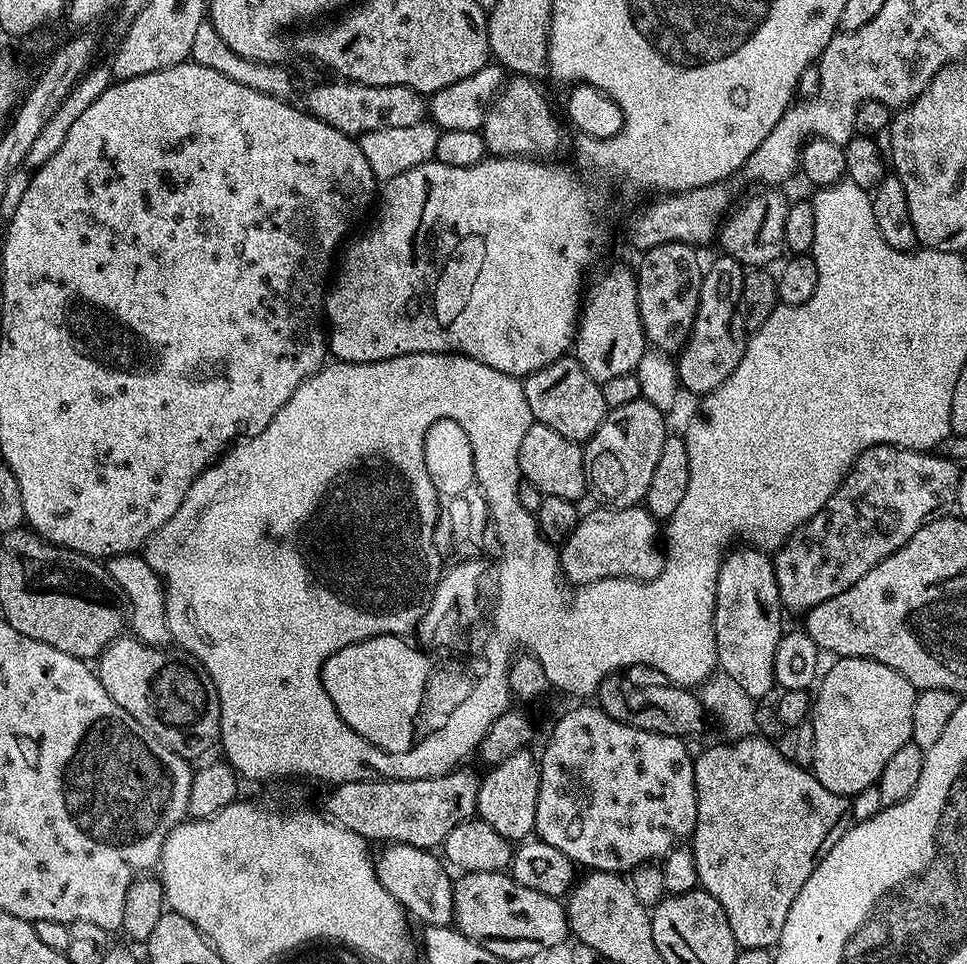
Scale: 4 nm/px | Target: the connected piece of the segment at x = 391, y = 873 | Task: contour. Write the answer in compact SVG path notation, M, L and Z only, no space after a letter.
M388 842L381 848L384 849L380 853L377 851L374 856L378 882L386 886L386 891L403 906L405 913L413 921L421 920L421 925L424 926L449 927L454 920L452 914L454 880L451 875L448 877L449 869L442 863L441 857L435 851L415 848L409 844Z

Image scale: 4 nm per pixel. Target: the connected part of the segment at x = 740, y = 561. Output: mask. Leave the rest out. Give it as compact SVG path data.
M736 546L725 555L718 570L716 583L716 605L712 629L716 635L716 663L719 671L725 672L753 698L764 696L773 691L776 679L774 678L774 650L778 650L778 642L785 627L780 617L782 605L778 586L774 578L773 557L769 553L751 546Z

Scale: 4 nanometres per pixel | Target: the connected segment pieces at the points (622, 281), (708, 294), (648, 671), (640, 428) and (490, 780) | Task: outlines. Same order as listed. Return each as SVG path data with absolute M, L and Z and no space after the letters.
M612 264L582 296L578 327L574 341L574 358L601 385L621 374L635 372L642 358L646 341L638 308L636 273L624 264Z
M725 254L718 255L712 265L703 269L704 277L700 283L698 310L694 318L692 334L678 353L676 372L679 376L679 387L686 393L693 392L696 398L703 398L708 393L718 390L730 374L742 362L746 343L745 337L736 336L732 323L742 308L744 299L744 274L746 268Z
M631 665L620 671L612 672L601 682L594 696L598 707L610 718L638 730L657 732L663 736L689 738L696 736L704 728L705 705L701 697L687 687L673 684L658 670L646 665Z
M643 399L635 400L611 409L602 426L583 445L587 491L591 495L593 492L601 505L630 508L643 501L646 490L650 490L650 478L654 478L654 469L658 467L662 442L670 435L664 418L665 413L657 406Z
M525 750L518 754L510 754L510 758L506 758L506 762L498 762L491 765L487 769L488 773L483 773L480 789L478 790L478 802L476 803L476 816L482 821L486 822L486 826L490 826L497 834L502 834L502 838L511 840L513 842L523 842L535 833L536 830L536 807L538 806L538 786L540 785L540 762L535 755L531 756L531 751Z

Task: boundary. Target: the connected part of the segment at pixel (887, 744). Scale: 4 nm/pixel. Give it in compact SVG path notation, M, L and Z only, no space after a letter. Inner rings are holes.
M841 656L831 662L833 664L829 666L828 673L826 668L819 677L814 688L814 699L810 704L810 725L812 724L810 771L818 778L818 782L822 782L822 786L826 786L826 790L851 798L866 790L866 786L876 783L886 762L890 762L890 757L900 747L910 743L914 722L912 707L918 689L910 682L906 682L906 678L898 674L898 670L890 670L890 666L882 666L882 662L877 660Z

